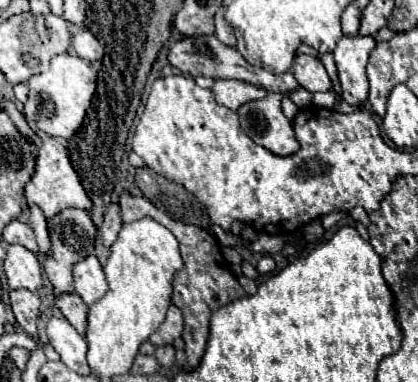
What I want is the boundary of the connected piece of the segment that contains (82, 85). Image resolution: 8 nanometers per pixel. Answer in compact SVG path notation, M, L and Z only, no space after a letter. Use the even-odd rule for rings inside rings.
M58 54L52 58L52 64L46 72L28 80L28 102L24 104L24 116L40 132L68 140L80 128L94 90L96 72L88 66L88 62L72 54Z

